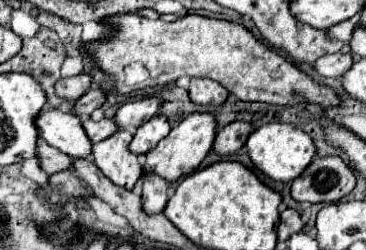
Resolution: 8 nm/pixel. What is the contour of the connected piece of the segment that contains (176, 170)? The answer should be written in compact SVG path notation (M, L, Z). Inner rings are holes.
M193 112L193 114L189 114L153 150L149 150L145 154L147 156L145 174L157 172L167 182L175 182L177 178L191 174L203 162L207 152L213 148L213 140L215 140L215 134L217 134L215 128L217 128L217 122L215 122L215 116L211 112Z

